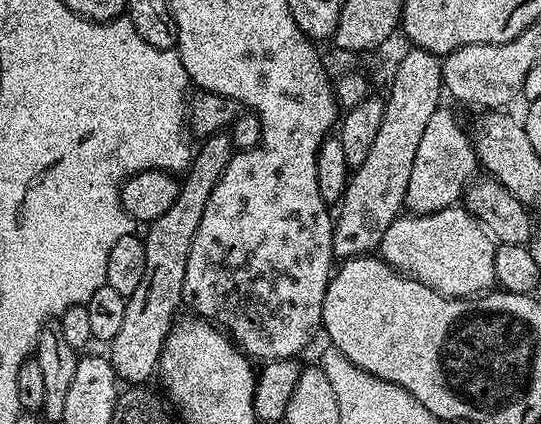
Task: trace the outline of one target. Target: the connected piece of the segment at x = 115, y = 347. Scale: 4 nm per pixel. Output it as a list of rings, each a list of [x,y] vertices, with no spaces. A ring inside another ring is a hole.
[[[224,132],[208,135],[199,145],[200,151],[191,155],[188,169],[183,175],[178,200],[174,200],[174,205],[164,215],[158,216],[158,220],[147,223],[145,230],[148,231],[142,234],[146,252],[146,272],[134,294],[127,297],[122,329],[110,343],[110,361],[116,369],[117,379],[121,383],[128,382],[124,384],[144,384],[151,374],[153,377],[157,373],[166,336],[172,331],[174,319],[177,317],[176,309],[181,309],[184,301],[186,264],[190,260],[190,244],[194,244],[194,232],[198,232],[198,223],[202,220],[202,212],[206,212],[206,200],[210,200],[210,192],[214,192],[214,184],[222,180],[222,172],[226,172],[226,164],[230,164],[234,153],[231,137]]]

